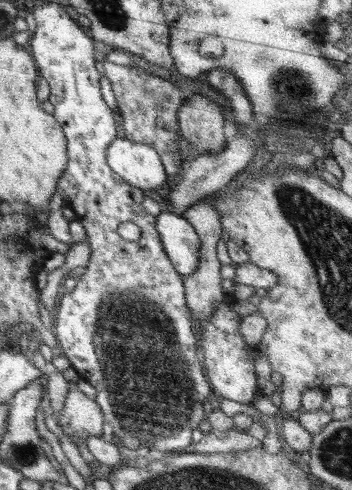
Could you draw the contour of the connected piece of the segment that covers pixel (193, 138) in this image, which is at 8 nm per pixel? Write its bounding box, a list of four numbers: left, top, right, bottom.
[178,95,226,154]

